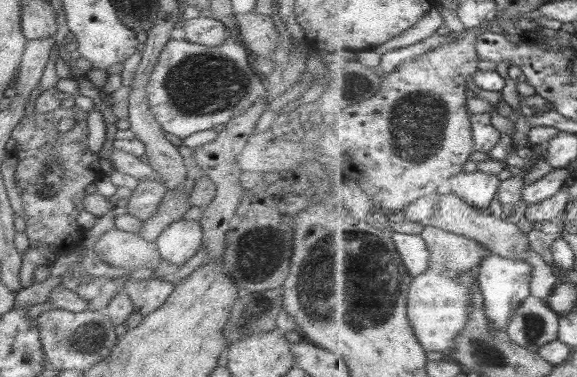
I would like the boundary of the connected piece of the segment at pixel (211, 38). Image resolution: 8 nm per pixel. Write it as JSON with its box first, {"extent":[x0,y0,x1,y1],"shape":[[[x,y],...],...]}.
{"extent":[181,16,227,47],"shape":[[[208,16],[186,19],[181,28],[185,32],[184,40],[189,40],[194,44],[210,45],[211,47],[220,44],[227,35],[226,25]]]}

